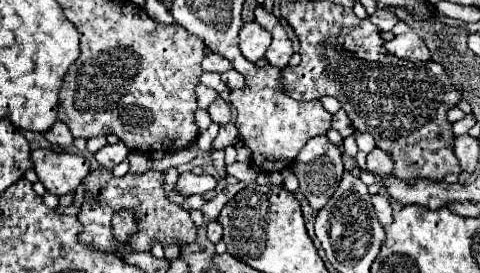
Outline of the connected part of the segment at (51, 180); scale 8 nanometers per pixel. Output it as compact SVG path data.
M36 149L30 153L34 171L46 191L66 195L76 191L82 179L90 173L90 161L80 153L56 153L52 149Z

